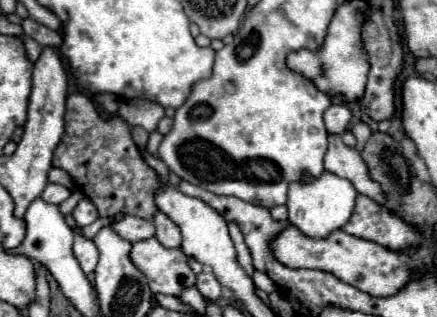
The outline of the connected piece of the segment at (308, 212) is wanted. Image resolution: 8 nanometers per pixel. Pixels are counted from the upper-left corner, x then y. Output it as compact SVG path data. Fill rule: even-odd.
M324 172L318 180L306 180L302 186L292 182L288 188L288 202L286 202L288 220L292 226L304 232L304 236L312 236L312 238L330 236L334 230L340 230L350 220L356 204L356 196L358 192L348 180L338 178L336 174L330 172Z

